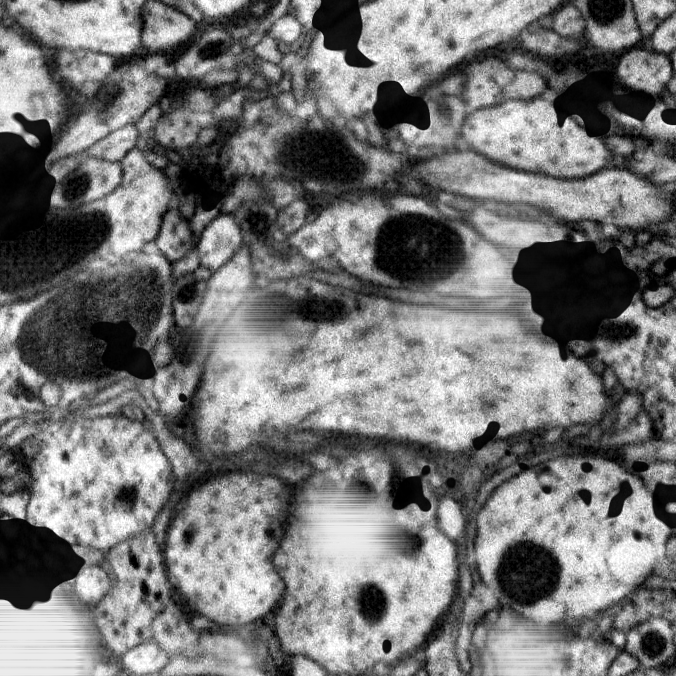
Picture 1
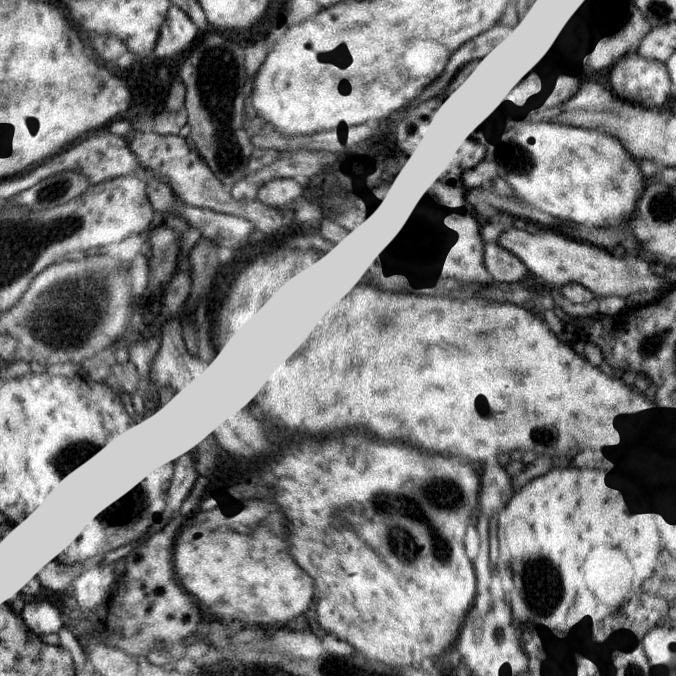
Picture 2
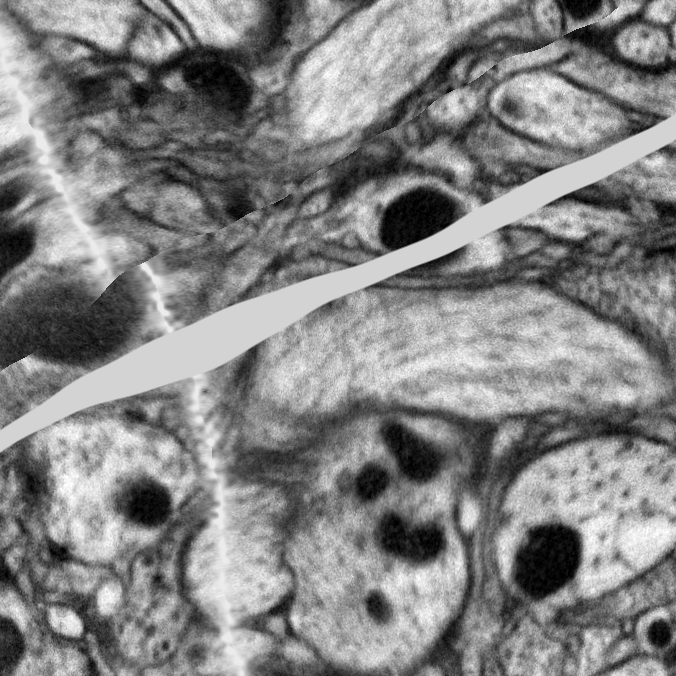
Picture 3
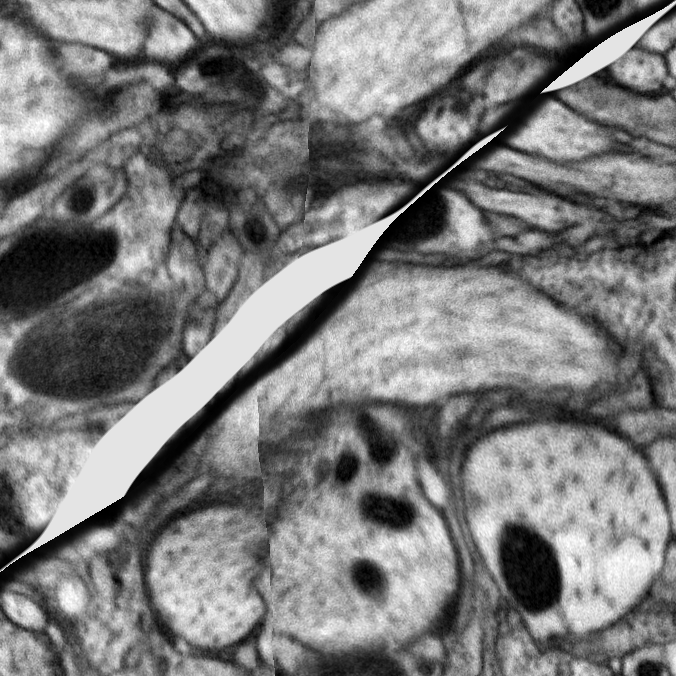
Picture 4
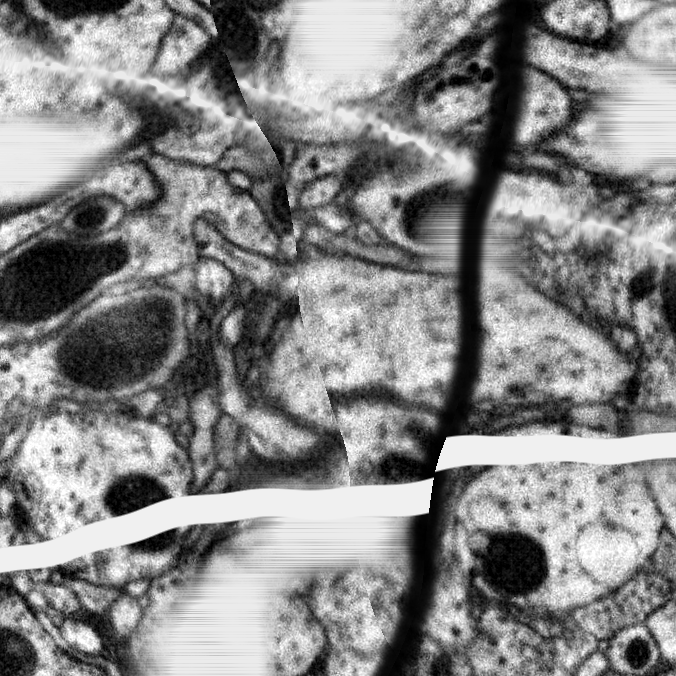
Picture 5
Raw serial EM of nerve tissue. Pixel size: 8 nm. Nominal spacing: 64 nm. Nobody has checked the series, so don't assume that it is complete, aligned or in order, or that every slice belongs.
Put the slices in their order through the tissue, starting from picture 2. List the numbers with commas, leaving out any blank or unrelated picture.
2, 5, 3, 4, 1

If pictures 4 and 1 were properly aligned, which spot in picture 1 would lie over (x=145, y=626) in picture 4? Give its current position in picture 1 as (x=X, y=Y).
(x=162, y=605)

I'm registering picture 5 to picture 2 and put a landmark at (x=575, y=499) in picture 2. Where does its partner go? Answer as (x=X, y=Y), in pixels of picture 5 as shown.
(x=563, y=477)

